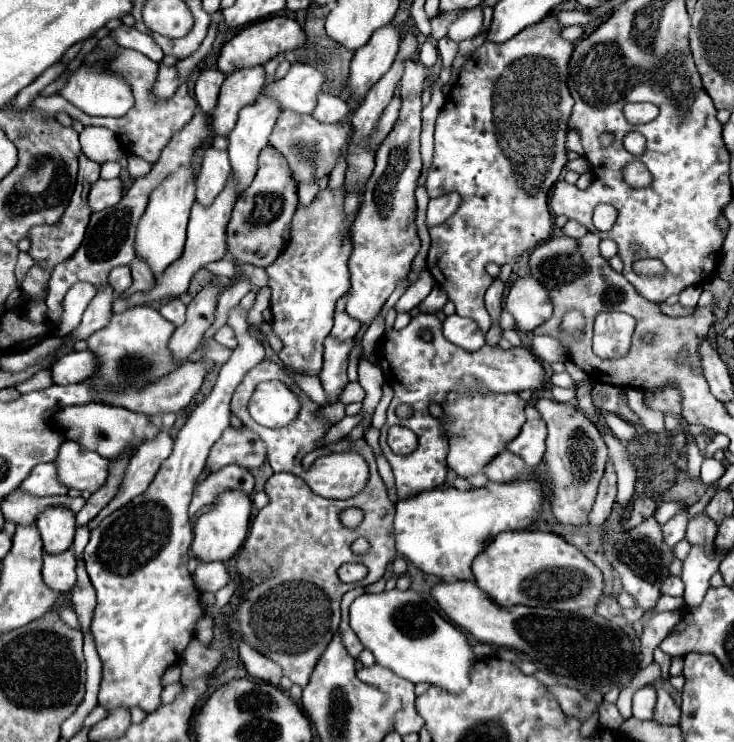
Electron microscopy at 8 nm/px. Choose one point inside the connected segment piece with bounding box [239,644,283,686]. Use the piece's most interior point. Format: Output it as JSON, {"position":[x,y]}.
{"position":[259,666]}

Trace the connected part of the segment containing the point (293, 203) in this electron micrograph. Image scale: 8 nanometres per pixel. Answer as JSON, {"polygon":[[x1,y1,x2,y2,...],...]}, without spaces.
{"polygon":[[271,146,261,150,259,168,251,186,239,196,227,224,227,252,237,264,269,266,287,244,287,224,291,228,297,210,297,190,291,184,287,162]]}

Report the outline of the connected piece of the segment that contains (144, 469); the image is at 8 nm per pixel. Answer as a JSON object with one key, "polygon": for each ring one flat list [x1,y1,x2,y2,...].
{"polygon":[[165,428,153,440,145,440,137,448,135,456,131,458,131,462,127,466,127,472,125,472,125,478,123,478,123,484,121,484,117,496,89,522,89,530,93,530,113,510,119,510,129,500,133,500,143,490,147,490,147,486,155,478,161,462,167,460,171,456,171,452,173,452,173,438,171,438,169,430,165,430]]}

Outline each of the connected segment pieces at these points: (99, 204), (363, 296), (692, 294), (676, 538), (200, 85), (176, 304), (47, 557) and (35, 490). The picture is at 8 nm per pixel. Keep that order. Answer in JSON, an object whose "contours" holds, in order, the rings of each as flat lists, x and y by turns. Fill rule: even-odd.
{"contours":[[[119,178,113,180,97,180,89,190,89,208,91,212,105,210,109,206,115,206,123,196,123,184]],[[409,60,405,64,403,78,399,82,399,94,403,106,399,120,393,130,381,142,375,152,375,170,367,180,361,196,361,208,351,226,353,252,349,256,351,288,347,292,345,312,359,320,363,326,369,326,381,306,387,302,391,292,397,288,397,282,407,278,411,262,419,252,419,236,415,228,415,188,421,174,421,152,419,152,419,134,421,134,421,94,427,80,425,68,419,62]],[[691,286,691,288,685,288,679,296,679,302,681,306,697,306,697,300,699,300,699,294,703,292,701,286]],[[681,510,675,518,671,518,667,524,663,524,663,540,671,550,675,548,677,542,681,542,685,538,685,528,687,528,685,510]],[[207,68,199,74,195,82,195,100,199,102,199,108,203,112,213,112,213,108,217,106,217,96,223,80,225,80,225,74,213,68]],[[179,298,165,302,165,304,159,308,159,312,163,314,165,320,169,320,169,322,175,324,175,326,179,326,179,324,185,322,185,304,183,304]],[[71,550,59,554,59,556,51,556,51,554,43,554,43,580,51,590,57,592,69,592,75,582,75,556]],[[39,464,31,470,31,474,23,480,19,486,21,492,31,496,55,496,55,494,67,494,67,488,59,484,55,464]]]}

